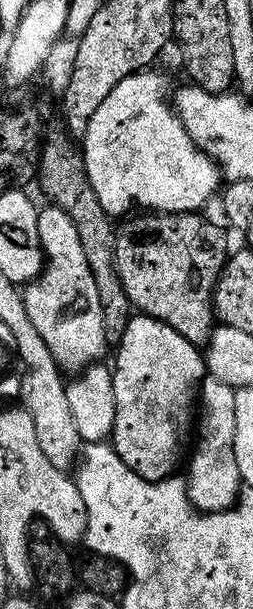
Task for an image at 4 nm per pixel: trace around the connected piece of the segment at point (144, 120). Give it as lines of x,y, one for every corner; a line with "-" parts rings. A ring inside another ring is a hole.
146,69
137,71
133,75
123,77
123,81
119,81
119,85
115,85
115,89
111,89
111,93
107,97
103,97
103,105
99,105
99,109
95,109
95,113
91,113
91,117
87,121
87,129
83,132
85,139
79,147
79,154
82,163
85,165
85,180
91,185
91,189
95,193
95,197
99,201
99,205
103,207
108,215
117,217
117,215
128,216
133,206
138,203
141,209
148,209
153,213
197,213
202,210
201,206
208,201
209,198
216,196
219,191
219,184
222,182
223,176
214,160
210,159
187,133
187,129
181,124
181,118
177,116
176,110
171,106
170,100
165,99
165,79
159,72
153,71
157,69

